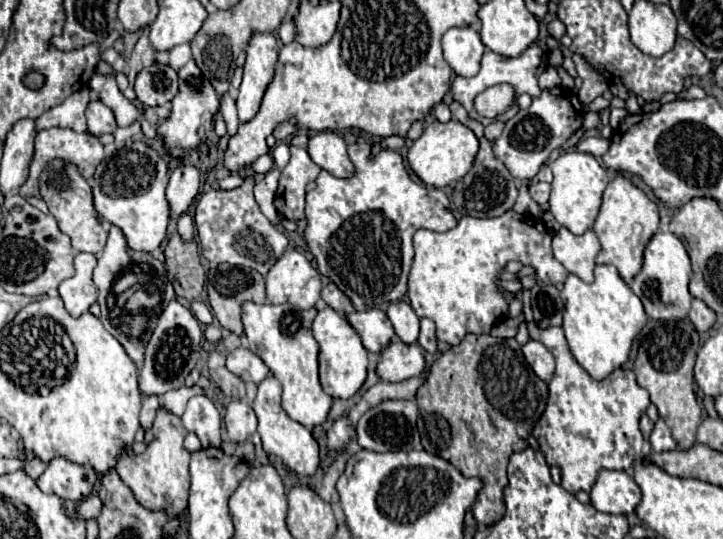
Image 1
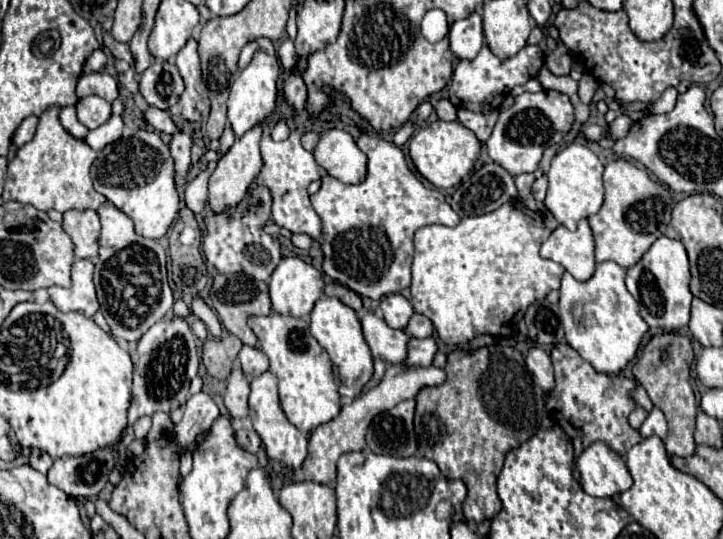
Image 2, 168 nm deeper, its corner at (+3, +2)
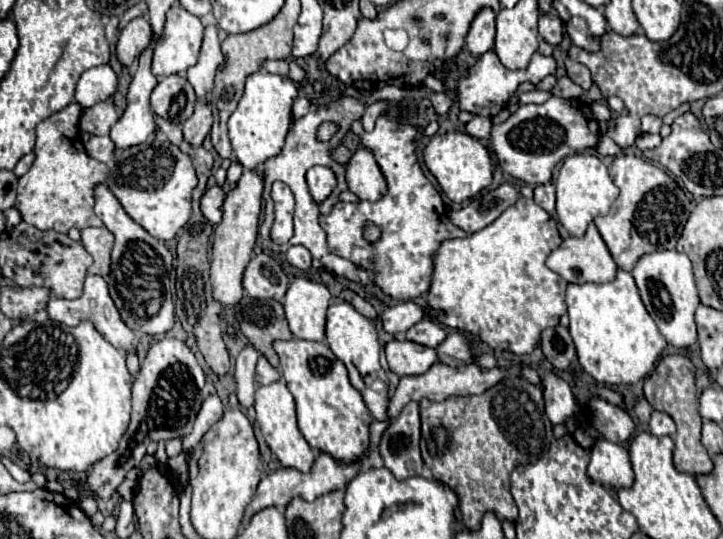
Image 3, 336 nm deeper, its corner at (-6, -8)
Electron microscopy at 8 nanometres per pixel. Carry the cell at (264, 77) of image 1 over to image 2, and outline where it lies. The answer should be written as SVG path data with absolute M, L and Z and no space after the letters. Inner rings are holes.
M257 48L249 66L233 82L231 94L229 94L229 100L227 100L227 108L229 108L227 118L233 126L235 136L243 136L249 128L253 128L259 122L265 122L271 116L271 112L275 108L275 98L277 98L275 80L279 76L279 72L281 72L281 66L279 66L277 56L271 56L263 48Z

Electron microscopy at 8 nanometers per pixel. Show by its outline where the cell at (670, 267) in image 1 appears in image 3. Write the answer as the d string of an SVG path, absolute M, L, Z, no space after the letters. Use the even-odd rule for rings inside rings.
M662 250L644 254L634 270L632 276L636 280L636 286L640 290L640 298L656 322L660 334L664 340L676 348L688 348L696 342L696 324L694 324L694 310L700 304L698 290L694 284L692 274L692 262L686 254L680 254L676 250Z

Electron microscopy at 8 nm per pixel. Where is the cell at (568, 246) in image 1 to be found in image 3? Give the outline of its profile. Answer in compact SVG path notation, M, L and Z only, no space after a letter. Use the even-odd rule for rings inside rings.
M594 224L588 226L586 234L582 238L570 236L566 240L562 240L562 244L548 256L546 266L550 270L554 270L556 274L560 274L566 282L574 282L574 284L586 284L586 282L596 282L596 284L604 284L604 282L614 282L618 266L606 246L606 242L602 240L598 228Z

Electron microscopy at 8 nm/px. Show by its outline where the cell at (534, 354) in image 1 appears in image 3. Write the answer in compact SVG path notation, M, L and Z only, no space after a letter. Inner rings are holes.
M548 372L542 380L544 384L544 402L546 402L546 414L552 424L564 424L570 416L576 412L576 400L572 394L572 388L566 380L556 376L554 372Z

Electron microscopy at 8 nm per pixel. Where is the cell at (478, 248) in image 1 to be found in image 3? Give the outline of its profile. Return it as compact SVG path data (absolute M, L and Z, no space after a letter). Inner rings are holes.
M520 196L512 206L508 206L490 226L466 236L466 238L454 238L454 240L446 240L442 242L442 246L438 248L436 252L436 258L434 258L434 276L432 276L432 284L430 284L430 290L428 290L428 304L430 304L430 310L432 314L444 322L446 326L450 328L458 328L458 330L466 330L468 334L472 336L478 336L480 342L488 344L490 348L494 350L508 350L508 352L514 352L514 354L530 354L538 344L540 344L540 334L542 330L546 328L552 328L560 322L560 316L566 312L566 304L564 304L564 292L566 292L566 286L568 282L564 278L560 278L556 272L552 272L548 266L546 266L546 258L548 254L562 242L560 234L558 234L558 224L556 224L556 218L550 216L546 210L542 210L538 204L534 204L534 200L528 200L524 196Z

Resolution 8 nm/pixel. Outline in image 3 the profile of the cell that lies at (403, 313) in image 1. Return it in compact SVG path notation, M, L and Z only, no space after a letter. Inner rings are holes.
M398 302L390 308L384 310L382 314L382 322L384 322L384 330L390 334L398 334L398 332L406 332L410 326L414 326L416 322L420 322L424 318L424 312L418 304L414 302Z

